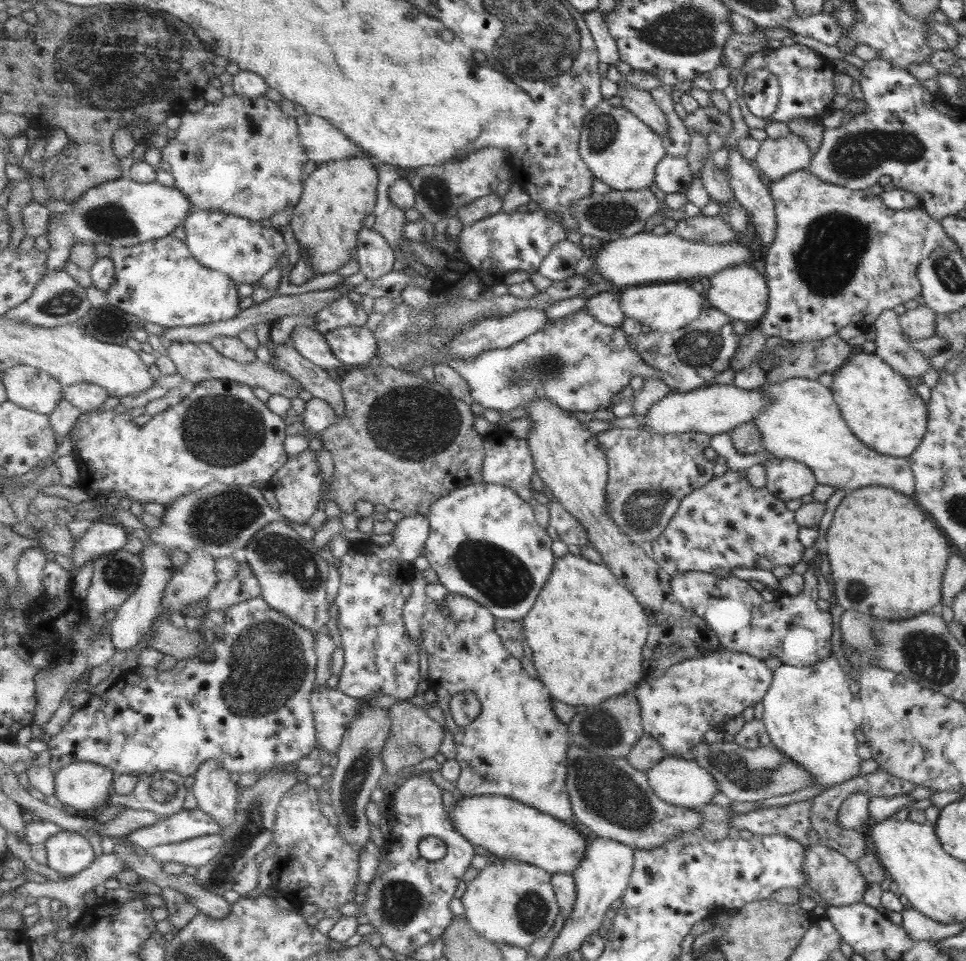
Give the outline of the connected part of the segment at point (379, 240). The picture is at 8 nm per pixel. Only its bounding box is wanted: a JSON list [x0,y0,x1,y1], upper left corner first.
[357,228,397,280]

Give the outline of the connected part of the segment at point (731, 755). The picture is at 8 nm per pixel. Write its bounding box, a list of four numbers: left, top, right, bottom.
[690,741,814,802]

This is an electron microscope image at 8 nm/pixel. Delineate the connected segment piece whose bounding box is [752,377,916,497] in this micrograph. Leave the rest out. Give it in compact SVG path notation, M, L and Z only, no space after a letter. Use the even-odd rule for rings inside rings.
M787 378L782 382L766 381L758 389L762 395L769 399L769 404L761 408L757 418L753 419L753 425L758 428L763 449L777 458L790 458L802 462L813 471L818 484L828 485L835 489L843 489L847 492L863 486L883 486L906 494L907 497L914 496L914 474L910 471L907 458L895 458L876 453L846 427L842 421L838 406L833 400L833 395L826 386L816 379Z

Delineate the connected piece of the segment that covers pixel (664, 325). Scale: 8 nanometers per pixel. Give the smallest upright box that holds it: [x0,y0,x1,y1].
[621,282,710,333]

